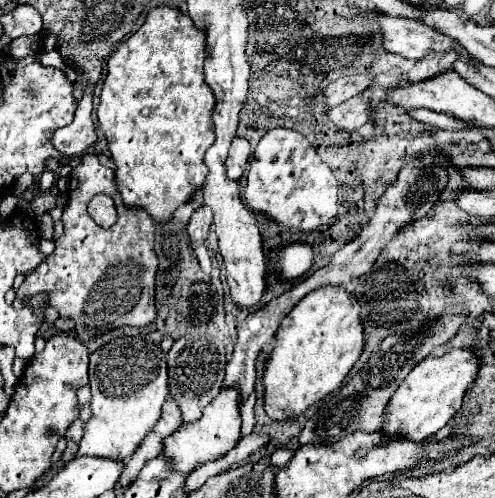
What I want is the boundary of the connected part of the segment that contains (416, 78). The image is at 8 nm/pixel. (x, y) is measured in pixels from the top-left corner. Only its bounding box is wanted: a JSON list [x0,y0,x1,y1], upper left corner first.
[408,52,456,82]

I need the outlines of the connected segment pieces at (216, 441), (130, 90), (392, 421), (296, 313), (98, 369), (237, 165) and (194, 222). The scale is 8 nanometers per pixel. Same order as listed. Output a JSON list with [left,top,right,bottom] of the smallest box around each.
[[164,388,240,472],[98,6,214,224],[384,350,478,444],[264,286,364,422],[76,338,168,462],[226,136,252,180],[188,206,212,246]]

